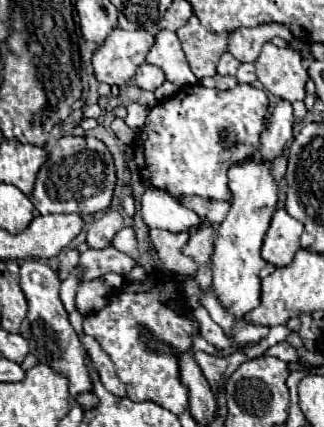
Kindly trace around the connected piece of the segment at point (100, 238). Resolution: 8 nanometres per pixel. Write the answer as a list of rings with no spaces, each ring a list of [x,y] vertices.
[[[108,210],[92,222],[92,226],[86,232],[86,242],[90,248],[106,248],[112,244],[112,238],[120,228],[124,228],[120,212]]]

